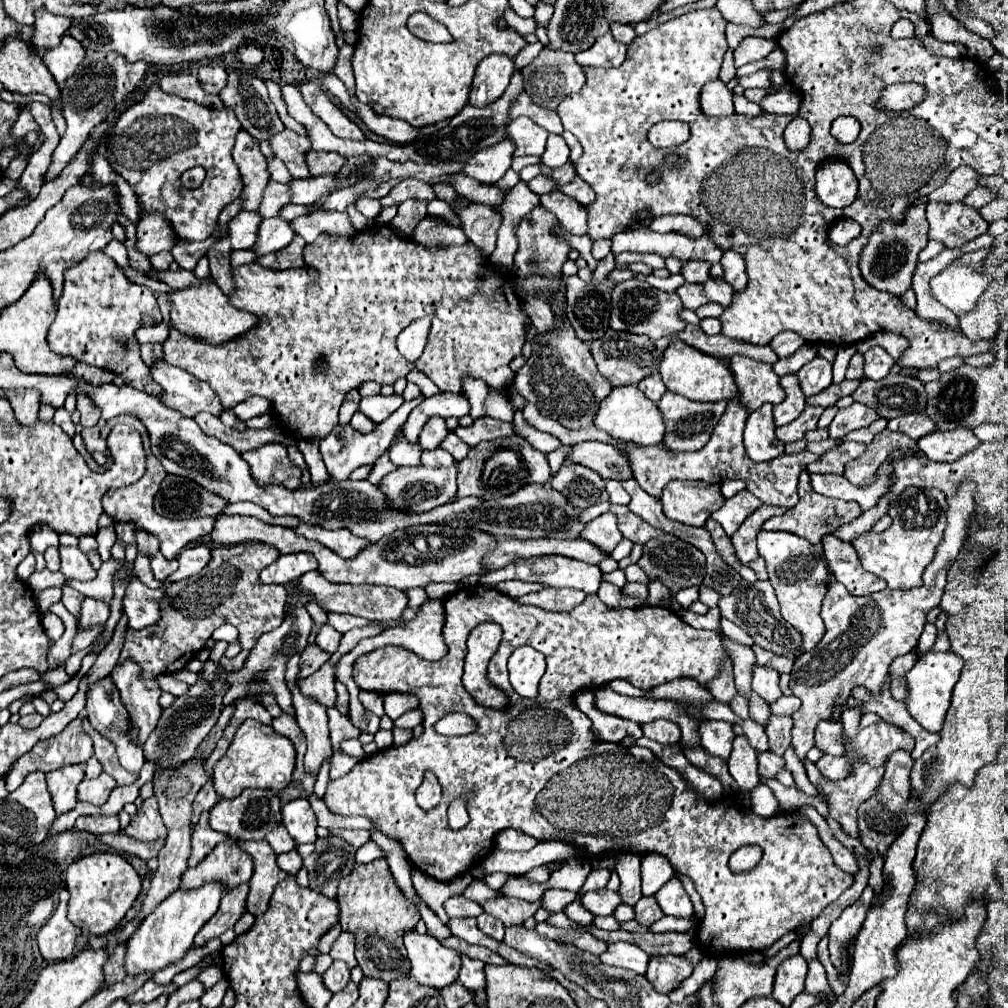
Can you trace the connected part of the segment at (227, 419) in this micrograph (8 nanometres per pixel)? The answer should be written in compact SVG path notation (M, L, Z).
M222 410L220 420L222 420L226 426L232 426L232 428L236 428L236 430L246 430L246 424L244 424L242 420L238 420L230 410Z

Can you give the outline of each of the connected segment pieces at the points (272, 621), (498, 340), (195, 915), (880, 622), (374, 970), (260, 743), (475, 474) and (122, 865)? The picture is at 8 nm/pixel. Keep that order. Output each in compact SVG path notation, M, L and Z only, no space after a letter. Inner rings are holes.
M238 544L220 546L212 550L212 560L196 576L184 578L166 586L162 608L166 610L160 622L142 630L128 630L120 662L132 658L144 670L144 676L168 674L184 668L184 664L198 654L204 642L212 636L214 628L220 624L234 624L240 632L242 650L250 650L260 634L278 628L284 620L284 606L288 602L288 592L283 585L266 586L260 582L260 572L280 552L268 544Z
M376 224L354 236L322 232L316 242L304 246L304 262L320 272L318 284L310 282L306 268L270 270L258 264L238 266L232 272L234 290L228 296L228 302L238 310L254 314L260 322L224 344L208 344L172 328L170 336L164 340L166 360L208 382L220 396L224 408L234 408L248 396L268 398L274 412L278 412L274 416L286 434L318 440L326 438L338 424L338 410L344 396L350 390L360 388L366 380L394 384L412 368L418 368L434 380L442 392L462 392L464 378L484 380L488 386L502 392L512 384L514 372L508 364L522 352L532 322L522 310L522 300L514 292L514 276L500 274L472 242L462 246L426 248L402 238L392 226ZM484 284L492 284L494 288L490 288L490 292L482 290ZM426 314L432 316L428 342L422 356L416 362L408 362L396 348L396 336L410 322ZM316 358L326 358L328 372L318 372L314 368Z
M204 884L200 890L176 890L170 894L152 914L148 914L142 922L142 926L132 934L126 946L126 958L124 968L128 976L140 976L140 974L154 974L170 964L176 964L184 958L188 948L192 946L192 940L196 932L214 916L218 910L220 898L224 888L220 884Z
M972 482L960 486L956 498L948 498L948 526L942 544L936 548L934 560L926 566L922 578L924 584L912 590L882 590L870 596L852 596L840 582L830 582L828 594L822 602L822 620L826 634L816 650L804 652L794 660L790 688L794 696L802 700L798 712L792 714L792 748L804 762L806 752L814 746L814 728L820 720L828 720L836 704L846 702L852 688L866 686L872 694L882 692L882 684L888 674L888 666L896 656L908 654L916 648L922 634L926 614L942 600L946 586L946 572L956 560L960 548L966 542L968 514L972 514Z
M378 858L368 864L356 864L354 870L340 880L336 900L340 906L340 926L356 936L356 960L364 976L384 980L386 984L408 976L410 964L402 936L416 928L420 914L396 886L386 860Z
M246 720L238 728L224 758L214 766L212 782L218 796L222 798L236 798L246 788L264 788L278 792L290 784L294 772L294 760L296 760L296 750L288 738L276 734L272 726L264 726L256 720Z
M514 434L492 442L480 442L462 462L458 462L458 492L452 502L466 496L476 496L480 500L496 500L500 496L514 494L518 488L532 482L546 484L550 478L552 474L548 458L540 450L536 450L526 438Z
M92 854L70 864L66 886L70 892L68 918L74 926L100 936L112 932L118 922L126 916L134 900L142 890L142 880L138 872L118 854Z

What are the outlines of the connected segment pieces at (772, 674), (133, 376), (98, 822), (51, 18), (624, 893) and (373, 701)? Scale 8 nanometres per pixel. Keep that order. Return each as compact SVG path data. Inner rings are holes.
M754 668L754 692L764 698L768 704L776 702L782 696L780 684L778 684L778 672L772 668Z
M102 250L92 252L84 262L64 272L64 292L58 300L58 316L48 332L48 342L54 352L71 355L100 368L108 368L114 374L124 376L126 385L136 389L150 390L158 394L156 382L152 382L150 368L140 360L138 340L134 332L140 328L140 316L150 314L156 324L162 322L162 314L154 292L128 280L128 276L116 266L116 262Z
M80 816L74 824L74 830L86 830L92 834L108 834L118 832L118 816Z
M36 10L36 26L34 26L34 44L38 48L52 50L56 44L60 44L62 36L72 26L72 18L56 16L48 10Z
M622 854L618 856L616 872L620 876L620 898L624 904L634 906L640 898L640 856L636 854Z
M360 692L360 702L366 710L374 712L376 716L382 716L384 714L384 708L382 708L382 694L378 692Z

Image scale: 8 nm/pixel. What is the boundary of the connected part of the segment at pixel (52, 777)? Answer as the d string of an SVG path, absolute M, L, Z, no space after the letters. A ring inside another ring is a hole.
M70 764L56 772L46 774L46 782L52 794L56 814L64 814L76 806L78 802L76 790L82 780L84 780L84 764Z

